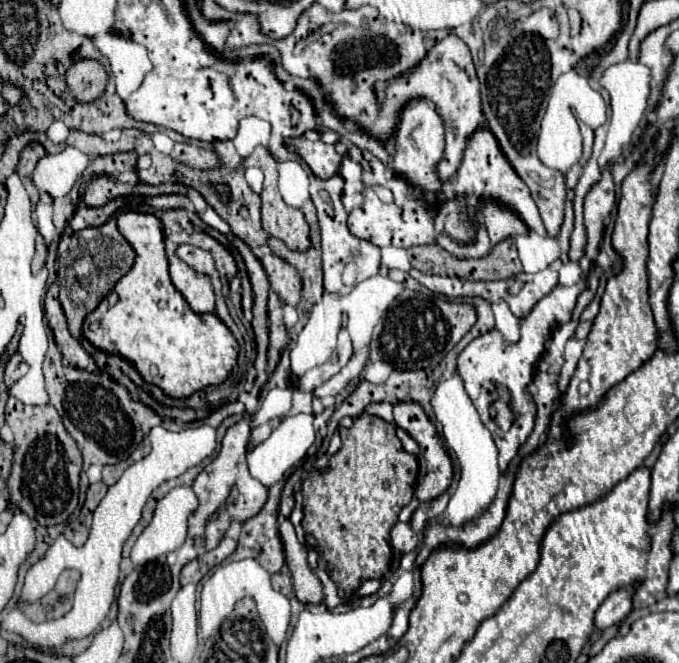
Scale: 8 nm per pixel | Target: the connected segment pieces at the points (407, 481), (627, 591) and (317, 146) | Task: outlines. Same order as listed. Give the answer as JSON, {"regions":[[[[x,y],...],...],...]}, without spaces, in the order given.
{"regions":[[[[364,414],[356,418],[352,428],[340,428],[342,448],[330,458],[328,468],[320,472],[312,472],[304,484],[303,512],[301,525],[318,542],[318,566],[328,572],[328,576],[338,586],[338,596],[344,602],[350,602],[360,588],[362,582],[372,578],[382,578],[388,572],[392,548],[390,548],[390,530],[398,522],[398,512],[410,502],[414,496],[416,476],[418,476],[418,460],[402,448],[402,442],[396,438],[394,424],[388,424],[376,416]]],[[[634,586],[612,592],[596,612],[596,618],[594,618],[596,628],[604,630],[604,628],[608,628],[612,624],[622,622],[632,610],[632,606],[630,606],[632,596],[634,596]]],[[[288,138],[286,140],[288,152],[296,152],[312,170],[316,178],[330,178],[340,168],[340,154],[334,150],[332,144],[324,144],[322,140],[310,142],[304,138]]]]}

